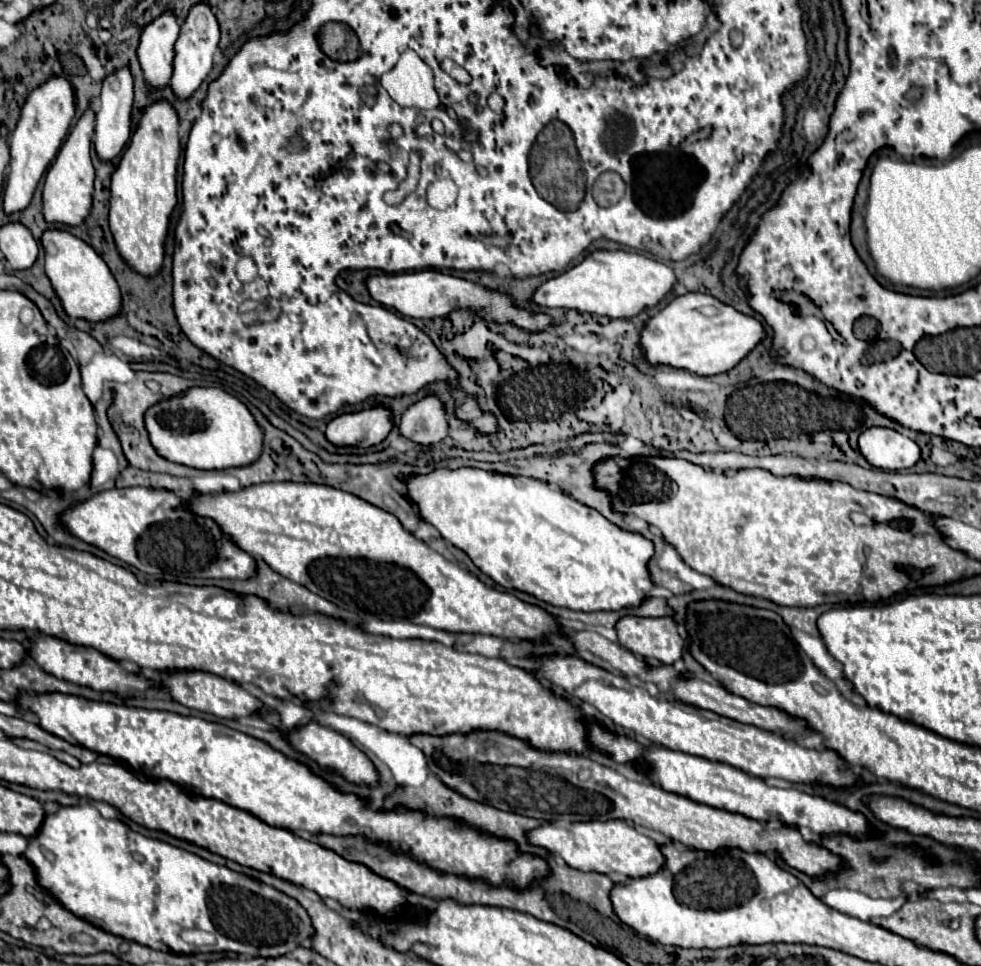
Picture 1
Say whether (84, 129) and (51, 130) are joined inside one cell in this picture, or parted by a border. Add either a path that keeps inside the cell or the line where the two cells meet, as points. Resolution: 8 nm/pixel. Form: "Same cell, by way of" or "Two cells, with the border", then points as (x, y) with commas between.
Two cells, with the border (41, 185), (45, 172), (56, 158), (60, 147), (63, 145), (65, 136), (67, 136), (75, 121)

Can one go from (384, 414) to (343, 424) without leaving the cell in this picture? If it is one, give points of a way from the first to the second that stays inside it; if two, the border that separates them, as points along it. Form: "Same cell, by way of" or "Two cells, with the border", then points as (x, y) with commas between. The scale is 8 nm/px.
Same cell, by way of (363, 418)

